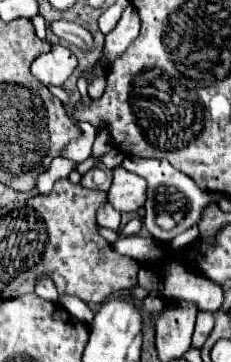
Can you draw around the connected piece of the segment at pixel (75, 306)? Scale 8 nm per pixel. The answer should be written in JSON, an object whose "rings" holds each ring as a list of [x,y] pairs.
{"rings":[[[60,295],[58,297],[58,305],[62,305],[70,315],[74,315],[76,319],[80,319],[82,323],[90,323],[92,321],[92,317],[94,317],[94,313],[90,311],[90,307],[86,305],[86,303],[82,303],[80,299],[76,299],[76,297],[66,297],[66,295]]]}

